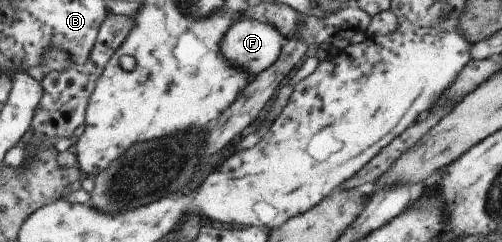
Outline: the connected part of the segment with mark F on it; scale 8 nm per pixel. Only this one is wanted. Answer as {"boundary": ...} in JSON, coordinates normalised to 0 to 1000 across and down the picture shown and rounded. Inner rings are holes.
{"boundary":[[[488,79],[456,116],[438,198],[462,273],[508,318],[556,244],[566,198],[564,157],[540,99]]]}

